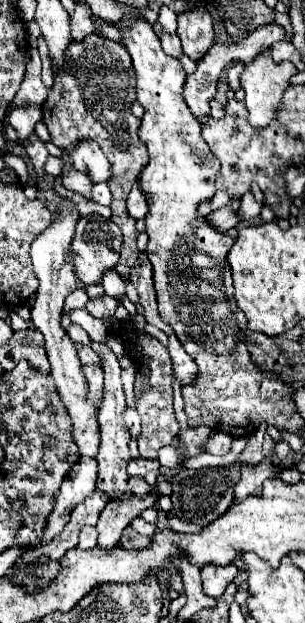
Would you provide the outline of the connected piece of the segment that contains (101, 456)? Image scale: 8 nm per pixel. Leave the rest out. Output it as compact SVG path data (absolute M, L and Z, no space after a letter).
M92 343L92 349L98 353L102 369L104 369L104 401L100 405L98 411L98 421L100 421L100 451L98 451L98 489L102 489L102 493L106 493L106 499L118 499L120 495L124 495L128 491L128 473L126 473L126 465L130 461L130 433L124 425L122 419L122 411L126 407L126 399L124 399L124 391L122 391L122 381L120 381L120 365L116 355L110 351L110 347L106 343Z

